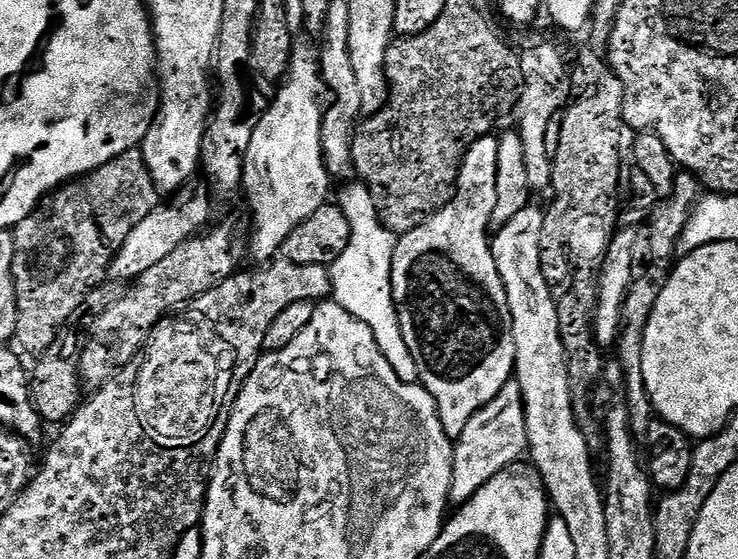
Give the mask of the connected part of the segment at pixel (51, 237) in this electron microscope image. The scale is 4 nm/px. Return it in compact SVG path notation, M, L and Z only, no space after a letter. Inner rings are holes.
M135 147L118 154L87 176L69 180L49 192L35 210L16 225L13 235L13 282L16 291L14 340L20 343L21 353L45 352L50 342L58 338L58 330L67 325L70 314L74 314L74 310L82 306L84 297L108 276L112 257L122 242L126 242L130 230L134 230L134 226L138 226L138 222L142 222L142 218L146 218L146 214L150 214L157 204L158 193L144 161L143 151Z

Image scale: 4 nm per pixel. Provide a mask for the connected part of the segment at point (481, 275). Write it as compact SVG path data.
M495 135L484 136L478 142L470 145L467 154L464 155L464 164L460 167L460 178L456 182L456 190L452 199L443 208L433 212L423 224L419 224L414 230L403 233L397 239L394 258L392 259L392 297L396 303L396 313L402 330L402 338L406 342L407 348L410 349L410 354L414 354L414 365L417 367L419 383L423 384L424 389L434 398L442 422L442 430L446 430L449 438L460 436L462 430L466 430L466 422L470 422L470 418L474 418L474 414L478 414L478 410L482 410L482 406L486 406L486 402L490 402L494 398L494 394L498 394L498 390L502 390L502 386L506 386L513 379L516 367L516 347L514 346L514 338L510 334L512 331L512 315L506 298L506 286L498 274L498 266L494 262L490 243L490 231L488 232L488 228L490 229L490 225L493 223L492 211L495 208L498 154L499 139Z

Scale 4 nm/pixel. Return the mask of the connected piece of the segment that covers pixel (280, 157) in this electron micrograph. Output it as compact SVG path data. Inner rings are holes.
M297 43L292 49L292 61L286 79L279 85L280 93L272 100L268 109L256 121L254 138L250 138L250 150L244 155L243 195L248 195L252 207L252 241L246 244L256 262L271 262L281 255L286 238L290 236L314 210L318 210L329 199L328 182L330 175L324 164L322 142L320 141L320 122L322 104L316 99L325 95L326 89L320 71L320 57L317 49L308 44Z

